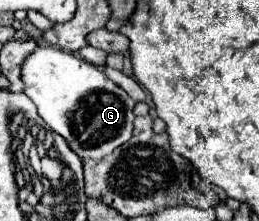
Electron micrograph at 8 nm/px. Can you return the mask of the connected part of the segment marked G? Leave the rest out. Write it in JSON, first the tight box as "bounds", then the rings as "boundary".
{"bounds":[23,46,135,160],"boundary":[[[39,46],[23,62],[23,82],[23,92],[37,106],[39,116],[51,130],[67,140],[69,148],[81,160],[103,160],[131,138],[135,102],[113,84],[105,72],[77,58],[77,54],[53,46]]]}

